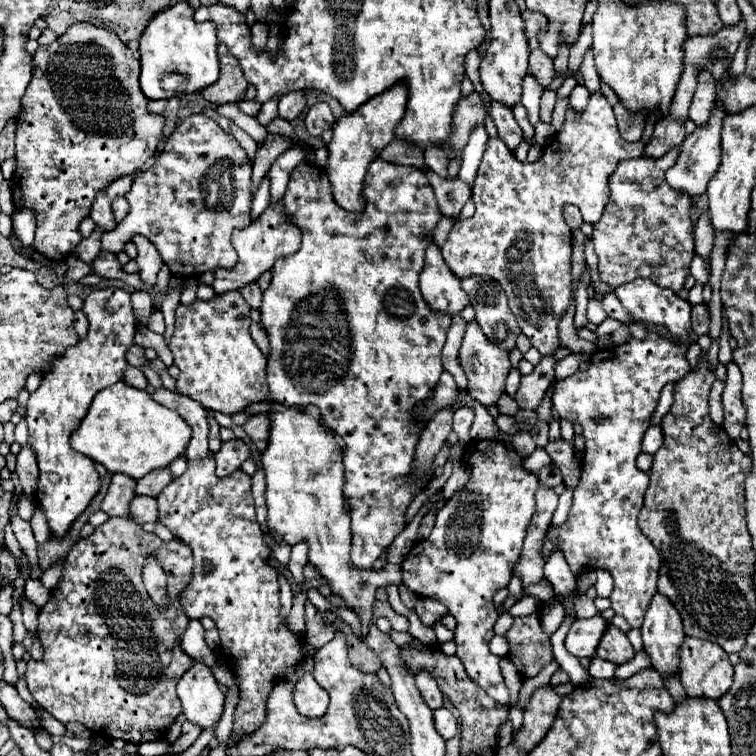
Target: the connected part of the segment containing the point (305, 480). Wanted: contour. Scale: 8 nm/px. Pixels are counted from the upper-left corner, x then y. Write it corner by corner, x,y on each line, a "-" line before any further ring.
272,402
272,412
268,414
272,420
270,442
266,452
262,452
262,466
266,474
266,506
268,506
268,528
274,538
284,540
294,546
298,542
308,542
308,562
318,570
318,574
330,586
334,596
340,596
350,610
360,616
362,628
360,636
366,636
366,628
374,624
372,606
376,602
376,590
386,588
390,584
402,584
402,572
398,564
386,564
382,570
362,570
356,568
350,560
350,514
344,504
344,464
342,464
342,448
338,446
334,434
320,424
318,408
310,406
306,412
298,408
284,408

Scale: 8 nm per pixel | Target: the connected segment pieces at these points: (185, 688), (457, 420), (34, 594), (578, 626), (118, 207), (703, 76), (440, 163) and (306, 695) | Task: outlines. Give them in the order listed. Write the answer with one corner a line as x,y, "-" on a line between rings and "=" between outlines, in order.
194,662
178,682
178,698
190,724
210,730
220,722
224,712
224,694
216,686
212,670
202,662
=
458,408
454,412
454,432
460,436
460,442
458,446
466,446
470,442
470,426
472,426
472,420
474,420
474,410
472,408
=
28,578
26,582
26,598
36,606
36,608
42,608
46,604
46,600
50,598
50,590
42,586
40,580
34,580
34,578
=
596,614
588,620
574,620
566,636
566,650
576,658
592,658
608,628
608,622
=
116,198
112,202
112,209
116,223
120,223
128,215
130,206
126,202
126,198
=
700,72
698,88
694,92
690,104
690,120
698,124
706,124
706,116
710,116
710,104
714,104
714,78
710,72
=
428,148
424,152
424,158
426,158
426,164
432,172
436,172
440,178
448,178
448,172
446,172
448,160
440,148
=
304,672
304,676
298,680
294,690
294,704
296,710
306,718
320,718
326,714
328,708
326,690
320,688
320,684
314,680
310,672

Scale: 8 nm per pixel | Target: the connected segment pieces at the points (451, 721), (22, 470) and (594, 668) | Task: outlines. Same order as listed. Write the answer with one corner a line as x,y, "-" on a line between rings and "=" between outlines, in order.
446,708
434,710
434,726
438,728
438,734
440,734
444,740
450,740
450,738
456,736
456,732
458,732
456,718
454,718
452,712
446,710
=
24,444
22,450
20,450
20,454
18,454
16,474
20,478
20,484
24,488
24,494
26,496
34,496
36,484
38,484
38,466
36,466
34,452
32,452
32,448
28,444
=
594,656
594,658
592,658
592,662
590,662
590,666
588,666
588,674
590,674
592,678
610,680
610,678
614,676
616,668
618,668
616,664
612,664
612,662
608,662
608,660
602,660
602,658

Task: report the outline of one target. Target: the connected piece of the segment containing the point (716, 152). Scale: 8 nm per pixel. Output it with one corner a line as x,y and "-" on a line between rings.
714,108
710,116
710,124
704,128
696,128
690,136
684,138
682,142
682,152
678,162
666,172
666,182
672,190
680,194
688,194
692,202
698,202
698,198
706,192
706,186
710,178
714,178
714,172
718,170
720,164
720,130
722,130
722,118
724,112
722,108

